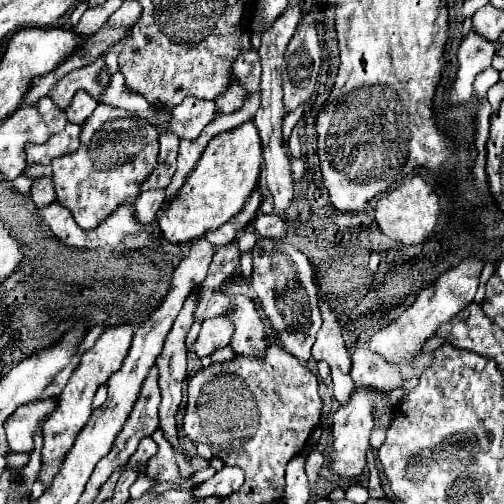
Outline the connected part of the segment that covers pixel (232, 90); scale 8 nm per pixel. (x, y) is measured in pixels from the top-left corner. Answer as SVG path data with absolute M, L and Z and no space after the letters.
M232 78L226 94L216 98L214 102L220 108L220 114L232 114L232 112L240 110L242 104L244 104L244 90L240 90L240 84Z

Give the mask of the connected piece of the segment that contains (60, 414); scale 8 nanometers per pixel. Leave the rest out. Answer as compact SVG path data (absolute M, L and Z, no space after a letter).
M128 324L108 328L106 332L100 334L96 344L82 356L80 366L72 374L68 386L64 388L64 392L58 400L58 410L44 424L42 468L40 468L40 474L38 474L38 480L44 484L44 490L48 490L52 486L52 480L60 472L62 462L64 462L66 454L70 452L70 448L74 446L74 440L76 440L78 432L84 428L84 422L88 422L90 412L92 412L90 404L92 404L92 398L94 398L98 386L102 386L116 370L120 370L120 366L122 366L122 362L128 354L128 346L132 342L132 334L134 334L134 328L128 326Z

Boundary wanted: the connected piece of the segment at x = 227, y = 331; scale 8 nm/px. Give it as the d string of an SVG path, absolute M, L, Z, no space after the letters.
M224 316L208 318L202 324L202 330L200 330L200 336L194 344L194 350L200 358L210 356L218 348L228 346L232 340L232 334L234 334L234 324L228 318L224 318Z

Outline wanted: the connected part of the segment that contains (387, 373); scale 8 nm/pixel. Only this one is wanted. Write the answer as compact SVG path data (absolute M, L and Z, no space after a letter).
M350 350L352 358L352 380L360 386L374 386L382 392L390 392L394 388L409 390L411 382L402 380L398 367L394 362L384 362L376 358L370 350Z

